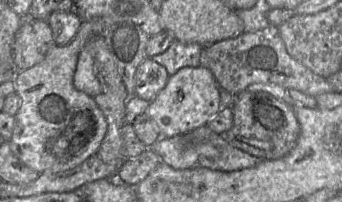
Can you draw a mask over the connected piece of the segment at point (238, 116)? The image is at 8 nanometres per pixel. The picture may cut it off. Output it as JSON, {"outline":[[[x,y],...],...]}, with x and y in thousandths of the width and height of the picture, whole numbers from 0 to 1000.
{"outline":[[[713,446],[678,505],[681,614],[655,663],[678,723],[757,782],[807,792],[839,767],[865,718],[877,619],[860,535],[836,500],[763,450]]]}

